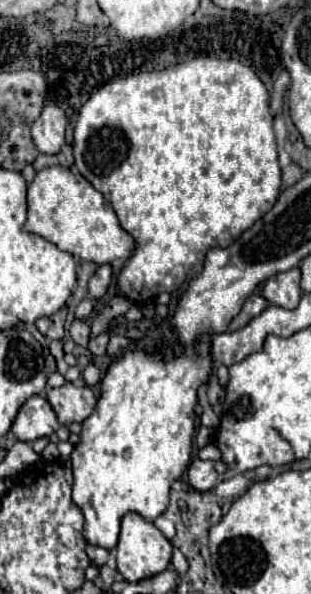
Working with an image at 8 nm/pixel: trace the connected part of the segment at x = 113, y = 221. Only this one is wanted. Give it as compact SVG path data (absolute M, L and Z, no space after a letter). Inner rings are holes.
M46 167L38 171L34 181L28 185L26 231L42 235L60 251L68 251L80 261L98 265L112 263L114 259L128 261L136 247L134 237L120 227L110 201L106 201L104 195L82 175L72 175L70 169L62 167Z

